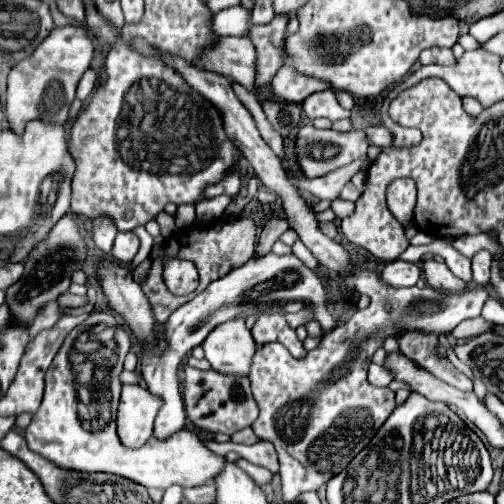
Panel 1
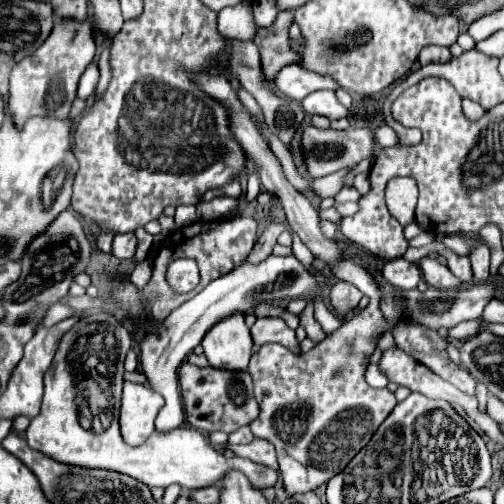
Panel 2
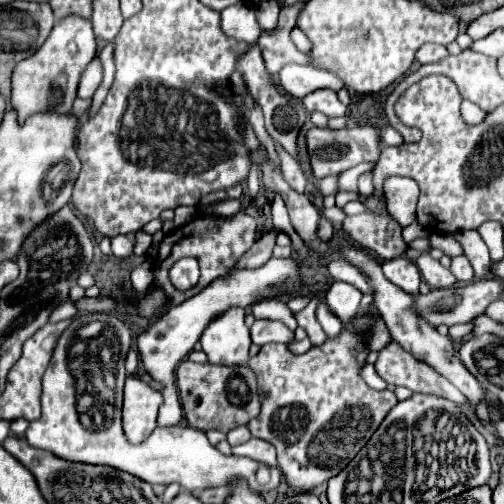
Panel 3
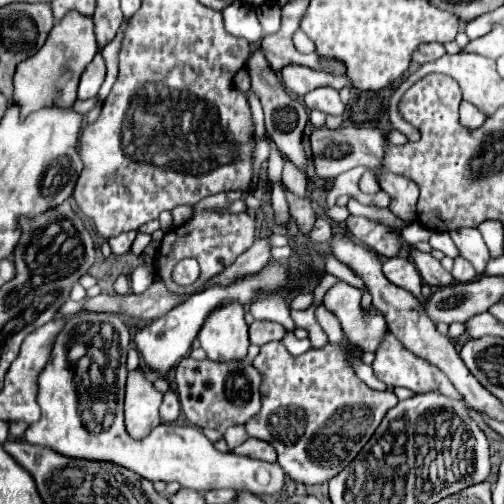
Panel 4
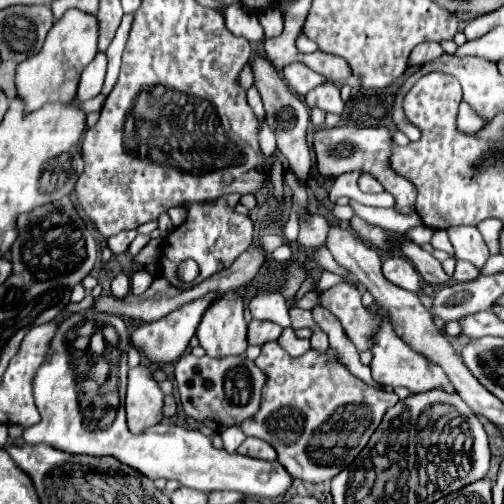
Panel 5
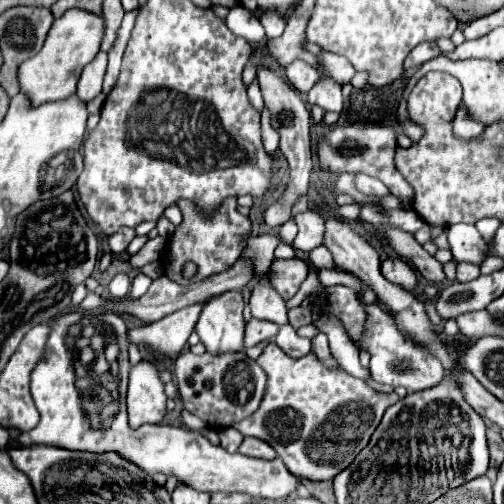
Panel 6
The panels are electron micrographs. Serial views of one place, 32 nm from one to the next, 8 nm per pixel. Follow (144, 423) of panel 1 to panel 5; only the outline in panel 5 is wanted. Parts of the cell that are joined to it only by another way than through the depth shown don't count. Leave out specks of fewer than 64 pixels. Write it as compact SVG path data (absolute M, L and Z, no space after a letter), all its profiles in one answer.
M138 364L128 372L128 394L126 394L126 416L132 432L142 432L146 426L162 422L164 414L164 392L160 382L154 378L150 366Z

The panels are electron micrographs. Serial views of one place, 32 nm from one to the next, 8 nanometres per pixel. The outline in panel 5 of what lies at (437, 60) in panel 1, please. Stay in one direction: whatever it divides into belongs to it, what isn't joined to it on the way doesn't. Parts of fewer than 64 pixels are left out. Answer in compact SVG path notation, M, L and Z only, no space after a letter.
M424 42L424 44L418 44L418 46L412 50L410 58L408 58L408 68L412 68L412 66L422 66L424 62L436 60L436 58L442 56L442 54L444 54L444 50L440 48L438 42Z

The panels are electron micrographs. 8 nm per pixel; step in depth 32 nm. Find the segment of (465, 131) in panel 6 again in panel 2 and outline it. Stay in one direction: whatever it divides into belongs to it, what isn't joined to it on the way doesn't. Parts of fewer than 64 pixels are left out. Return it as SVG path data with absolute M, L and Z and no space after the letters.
M464 100L462 102L462 110L464 110L464 116L468 116L470 122L476 122L484 116L484 108L472 100Z

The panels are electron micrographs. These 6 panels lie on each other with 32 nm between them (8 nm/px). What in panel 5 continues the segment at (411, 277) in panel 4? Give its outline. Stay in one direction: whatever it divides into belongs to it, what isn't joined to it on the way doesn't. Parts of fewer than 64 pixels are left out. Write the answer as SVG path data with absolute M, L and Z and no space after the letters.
M398 256L398 258L388 258L384 260L382 264L382 274L396 286L404 288L404 290L410 290L414 292L420 298L420 301L424 304L425 308L430 312L433 299L429 296L426 296L421 292L420 289L420 276L416 272L416 268L412 266L410 260Z

